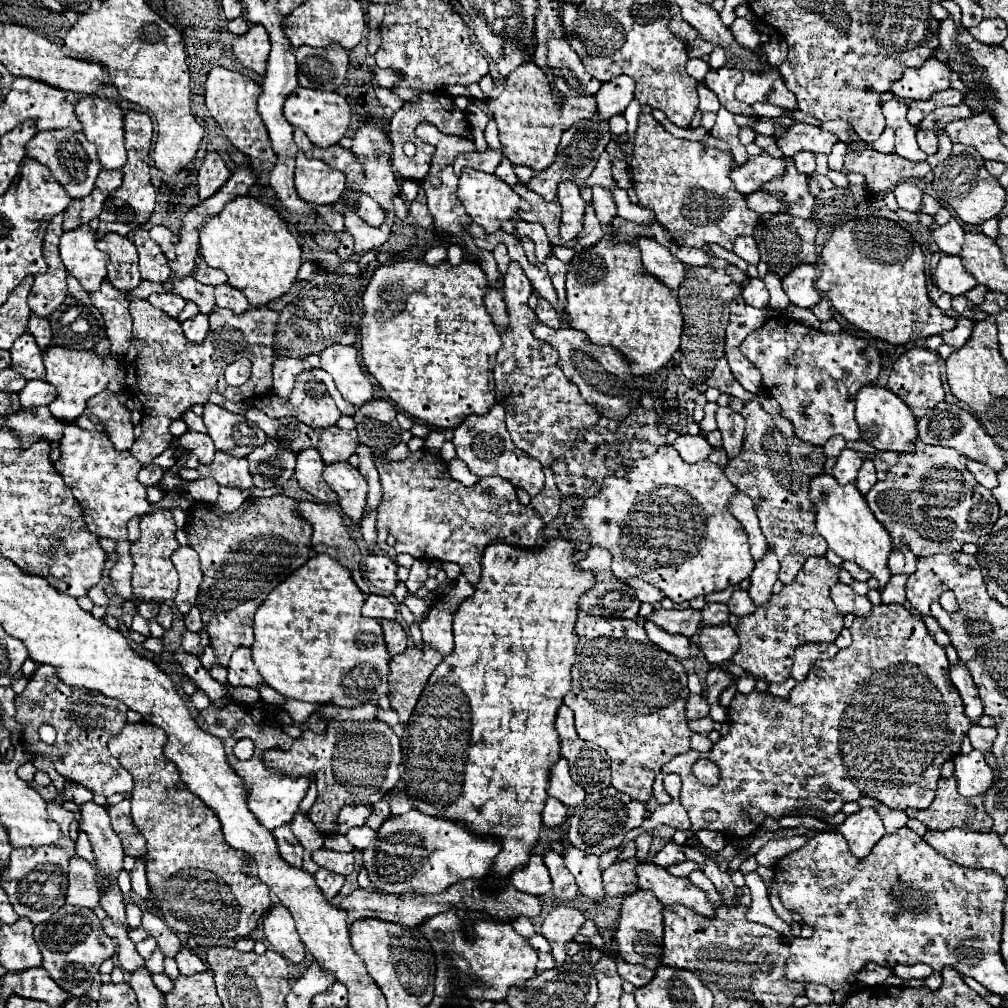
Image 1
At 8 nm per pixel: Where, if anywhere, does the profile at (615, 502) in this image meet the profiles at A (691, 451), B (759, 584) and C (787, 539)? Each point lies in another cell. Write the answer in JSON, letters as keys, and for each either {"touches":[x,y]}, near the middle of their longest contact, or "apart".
{"A":{"touches":[684,460]},"B":{"touches":[752,570]},"C":{"touches":[730,480]}}

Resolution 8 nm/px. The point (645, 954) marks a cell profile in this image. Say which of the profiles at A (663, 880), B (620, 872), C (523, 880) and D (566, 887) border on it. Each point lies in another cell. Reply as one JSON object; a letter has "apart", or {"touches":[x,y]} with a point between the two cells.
{"A":{"touches":[654,895]},"B":{"touches":[631,893]},"C":"apart","D":"apart"}

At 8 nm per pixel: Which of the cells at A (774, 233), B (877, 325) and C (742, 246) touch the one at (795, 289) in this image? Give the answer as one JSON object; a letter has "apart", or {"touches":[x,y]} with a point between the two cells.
{"A":{"touches":[799,263]},"B":{"touches":[815,280]},"C":"apart"}

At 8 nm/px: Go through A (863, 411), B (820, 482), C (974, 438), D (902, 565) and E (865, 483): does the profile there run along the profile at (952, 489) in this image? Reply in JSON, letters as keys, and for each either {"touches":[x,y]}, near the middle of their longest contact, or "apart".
{"A":{"touches":[909,450]},"B":{"touches":[878,521]},"C":{"touches":[943,446]},"D":{"touches":[908,549]},"E":{"touches":[870,488]}}

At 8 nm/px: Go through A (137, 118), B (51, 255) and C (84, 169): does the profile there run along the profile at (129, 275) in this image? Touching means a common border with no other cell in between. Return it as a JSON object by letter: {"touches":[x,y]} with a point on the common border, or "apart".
{"A":{"touches":[116,233]},"B":"apart","C":"apart"}

